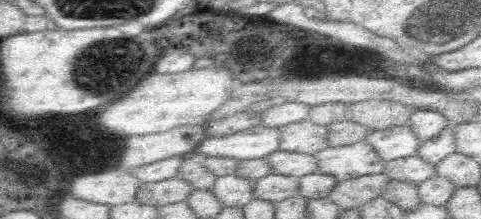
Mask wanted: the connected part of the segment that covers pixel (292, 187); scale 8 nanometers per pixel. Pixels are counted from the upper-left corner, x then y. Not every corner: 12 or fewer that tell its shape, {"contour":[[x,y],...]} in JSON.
{"contour":[[267,174],[253,183],[251,198],[281,202],[298,194],[298,180]]}

